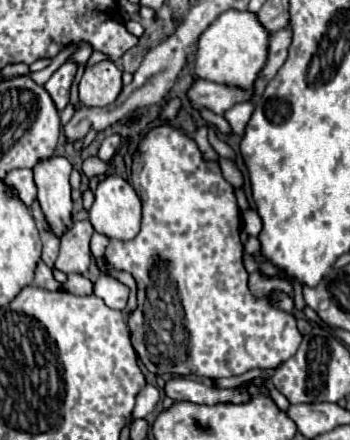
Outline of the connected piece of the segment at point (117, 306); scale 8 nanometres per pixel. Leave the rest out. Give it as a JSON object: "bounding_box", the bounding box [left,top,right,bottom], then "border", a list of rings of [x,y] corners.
{"bounding_box":[94,276,130,310],"border":[[[100,276],[94,284],[94,294],[98,298],[102,298],[110,308],[114,310],[124,310],[126,308],[126,302],[128,302],[128,294],[130,294],[130,288],[124,286],[122,282],[118,282],[116,278],[110,278],[110,276]]]}

